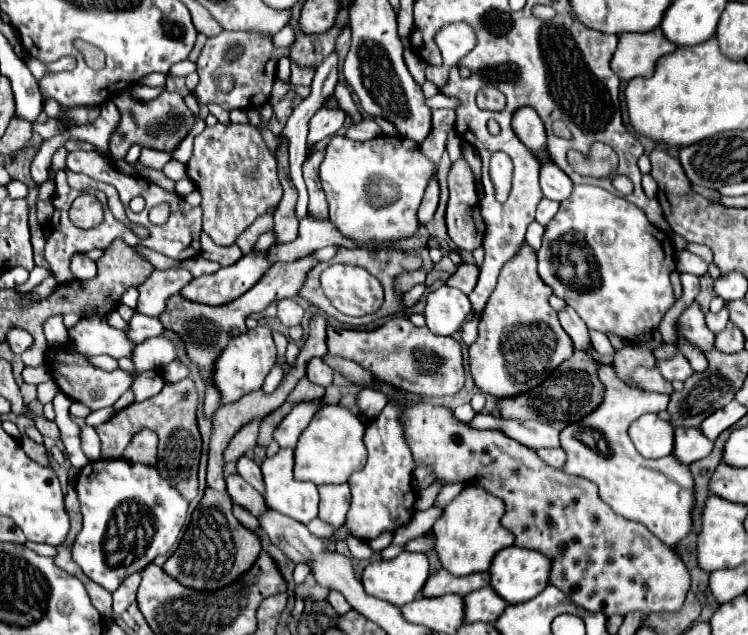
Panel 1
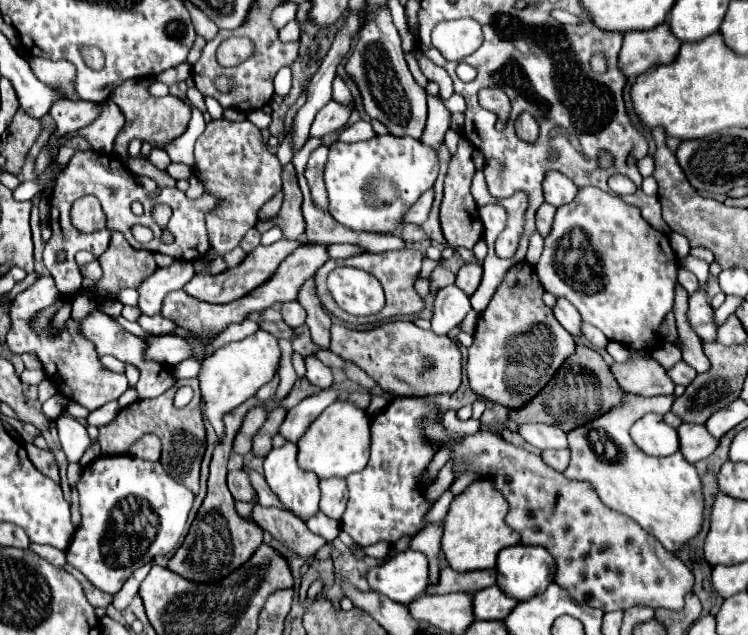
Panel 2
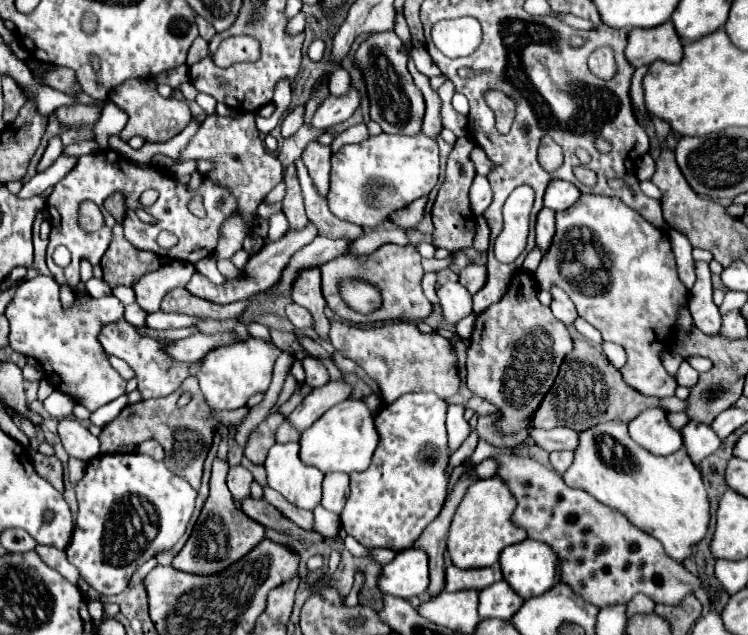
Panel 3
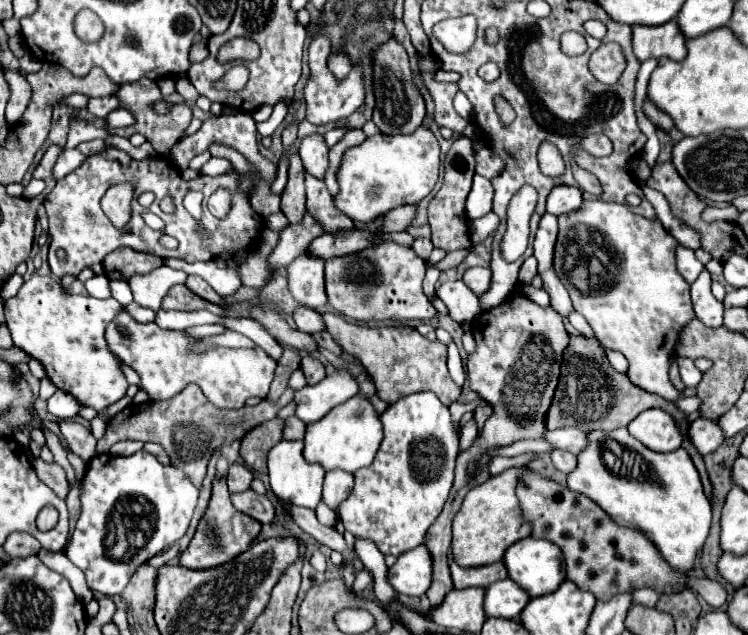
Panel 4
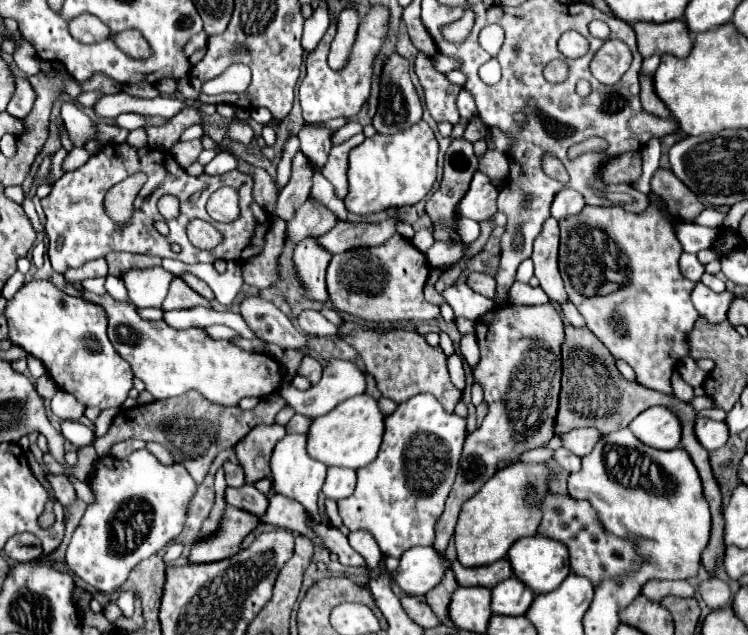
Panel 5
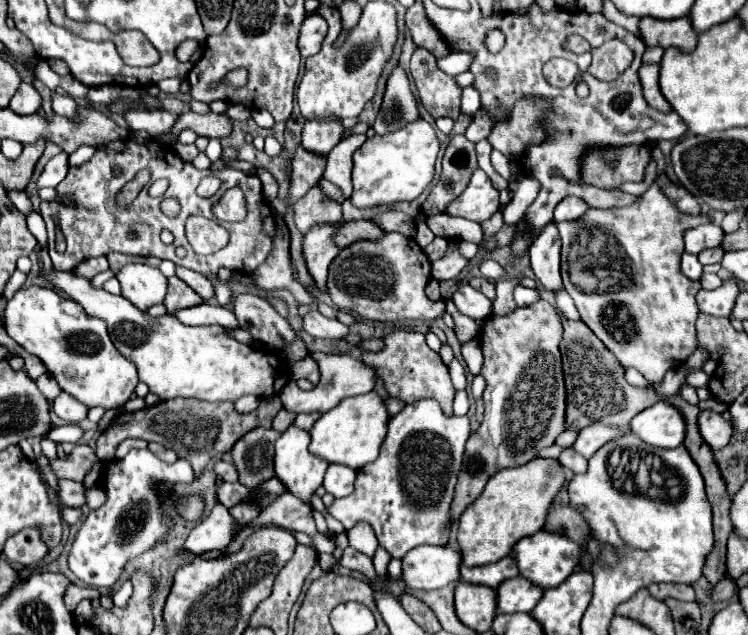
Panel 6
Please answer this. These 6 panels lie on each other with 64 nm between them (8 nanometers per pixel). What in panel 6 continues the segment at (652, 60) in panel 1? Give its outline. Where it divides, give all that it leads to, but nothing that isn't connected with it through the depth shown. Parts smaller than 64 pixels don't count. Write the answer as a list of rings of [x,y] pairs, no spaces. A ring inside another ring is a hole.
[[[642,18],[640,34],[646,46],[662,46],[662,48],[676,46],[692,50],[696,48],[698,42],[698,32],[692,28],[688,18],[676,18],[676,20]]]

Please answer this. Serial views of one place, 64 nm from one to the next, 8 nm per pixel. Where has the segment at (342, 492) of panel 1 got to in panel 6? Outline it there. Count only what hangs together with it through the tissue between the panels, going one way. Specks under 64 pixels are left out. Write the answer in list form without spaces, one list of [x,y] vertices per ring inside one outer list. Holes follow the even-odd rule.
[[[330,464],[324,476],[324,488],[336,498],[348,496],[354,492],[356,472],[344,464]]]

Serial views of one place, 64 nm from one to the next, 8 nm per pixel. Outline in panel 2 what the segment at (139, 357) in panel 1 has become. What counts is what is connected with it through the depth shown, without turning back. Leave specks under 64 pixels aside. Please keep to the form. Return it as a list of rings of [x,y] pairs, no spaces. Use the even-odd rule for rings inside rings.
[[[162,335],[150,336],[145,339],[148,348],[144,354],[145,360],[152,360],[176,366],[182,360],[188,360],[194,356],[192,340],[180,338],[180,336]]]

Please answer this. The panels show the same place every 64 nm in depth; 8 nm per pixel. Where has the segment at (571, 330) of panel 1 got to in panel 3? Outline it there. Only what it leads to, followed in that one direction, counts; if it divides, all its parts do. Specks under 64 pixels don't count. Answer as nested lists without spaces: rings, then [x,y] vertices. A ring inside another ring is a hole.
[[[552,286],[552,288],[550,288],[550,294],[552,294],[552,304],[550,304],[550,308],[552,308],[554,316],[556,316],[558,320],[562,320],[566,326],[572,326],[572,322],[574,322],[576,316],[578,316],[578,312],[576,312],[572,300],[568,298],[568,294],[566,294],[562,288],[558,288],[558,286]]]

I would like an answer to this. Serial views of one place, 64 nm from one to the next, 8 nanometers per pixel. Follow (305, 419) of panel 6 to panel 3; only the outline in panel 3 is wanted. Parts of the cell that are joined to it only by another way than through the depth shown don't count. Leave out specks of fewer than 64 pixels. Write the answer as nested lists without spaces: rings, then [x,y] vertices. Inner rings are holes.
[[[284,420],[284,424],[278,428],[276,440],[278,440],[278,442],[298,442],[298,440],[300,440],[300,432],[298,432],[296,428],[292,428],[292,426],[288,424],[288,420]]]

